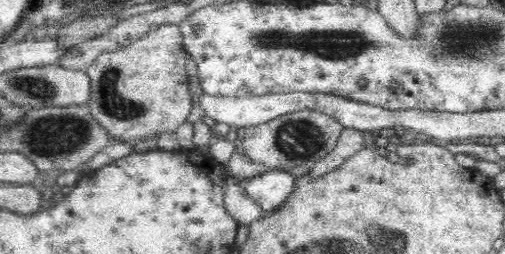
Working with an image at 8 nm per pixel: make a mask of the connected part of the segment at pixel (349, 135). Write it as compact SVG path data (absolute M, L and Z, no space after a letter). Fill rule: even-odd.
M345 128L338 139L336 148L332 150L331 154L324 160L315 162L304 173L310 174L312 181L316 180L324 176L327 172L338 168L350 155L364 148L363 145L365 143L366 141L362 139L362 131Z

